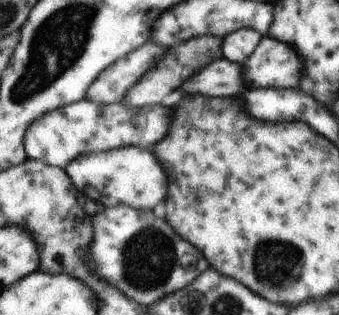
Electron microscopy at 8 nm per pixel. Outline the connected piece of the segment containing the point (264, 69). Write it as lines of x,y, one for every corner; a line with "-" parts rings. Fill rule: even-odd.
263,36
256,53
244,65
244,79
252,89
258,87
298,87
304,61
294,47
-
296,51
296,53
294,53

